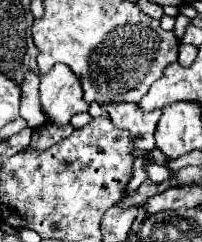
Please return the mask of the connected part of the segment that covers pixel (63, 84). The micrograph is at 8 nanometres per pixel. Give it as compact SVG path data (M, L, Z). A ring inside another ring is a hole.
M61 63L41 75L41 101L45 115L55 125L67 125L73 115L89 109L83 101L83 89L75 73Z

